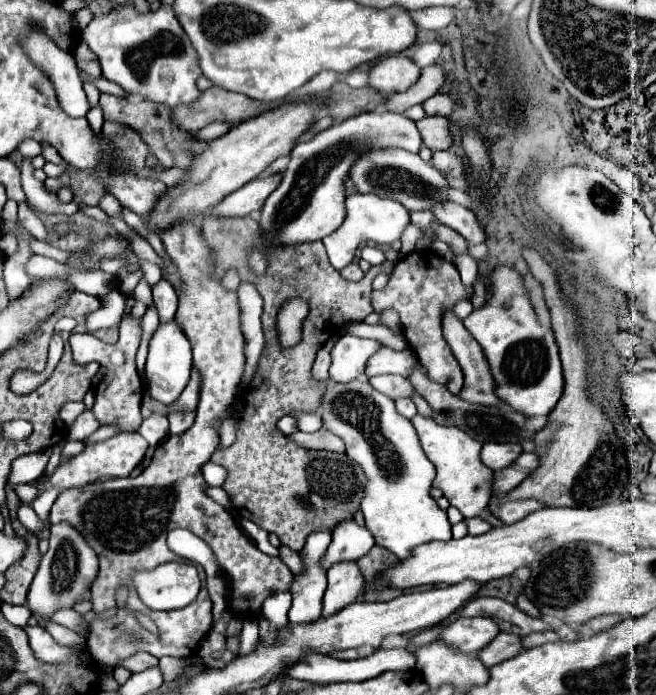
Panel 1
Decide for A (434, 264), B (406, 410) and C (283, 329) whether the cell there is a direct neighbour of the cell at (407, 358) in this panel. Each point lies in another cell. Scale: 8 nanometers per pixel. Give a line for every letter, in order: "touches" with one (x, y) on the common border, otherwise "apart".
A: touches (414, 354)
B: apart
C: apart

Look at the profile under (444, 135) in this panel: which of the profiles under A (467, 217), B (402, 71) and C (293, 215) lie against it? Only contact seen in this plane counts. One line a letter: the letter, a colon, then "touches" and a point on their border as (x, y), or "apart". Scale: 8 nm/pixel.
A: apart
B: apart
C: touches (419, 133)

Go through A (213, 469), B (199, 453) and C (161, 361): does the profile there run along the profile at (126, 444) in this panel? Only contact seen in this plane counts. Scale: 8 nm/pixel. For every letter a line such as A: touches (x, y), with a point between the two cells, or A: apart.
A: apart
B: touches (94, 481)
C: apart

